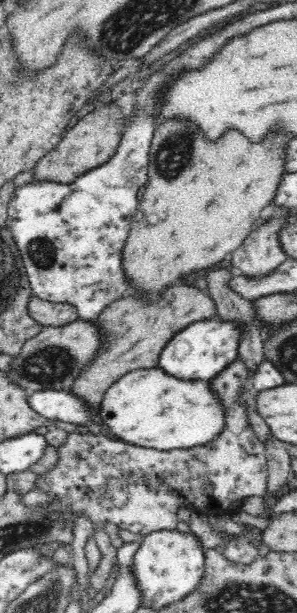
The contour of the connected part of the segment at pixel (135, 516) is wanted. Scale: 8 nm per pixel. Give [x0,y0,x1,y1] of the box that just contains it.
[34,355,268,539]

